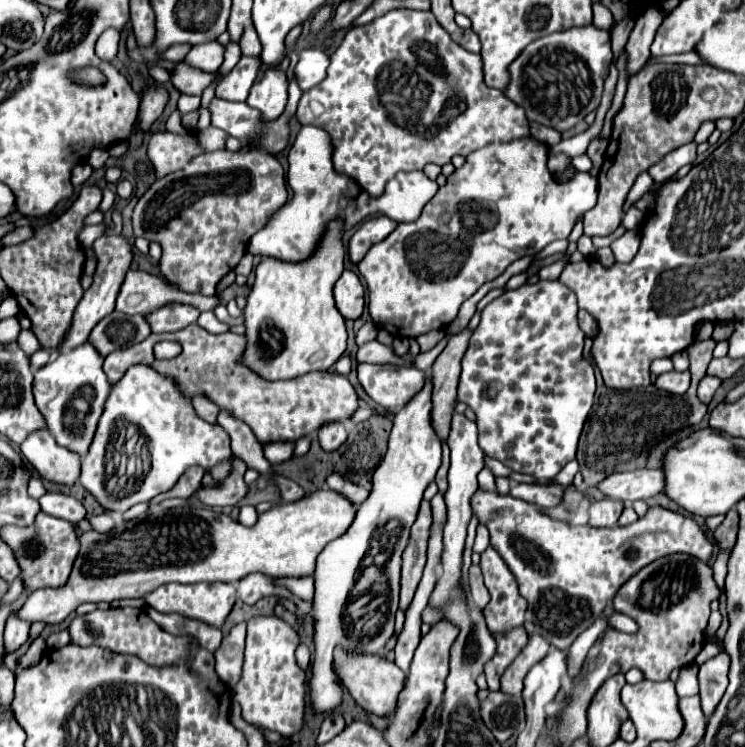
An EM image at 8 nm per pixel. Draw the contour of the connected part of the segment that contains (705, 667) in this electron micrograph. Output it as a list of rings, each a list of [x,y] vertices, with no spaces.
[[[725,651],[715,655],[713,659],[705,661],[699,667],[699,695],[705,715],[709,717],[717,703],[721,701],[727,689],[727,671],[729,671],[729,657]]]

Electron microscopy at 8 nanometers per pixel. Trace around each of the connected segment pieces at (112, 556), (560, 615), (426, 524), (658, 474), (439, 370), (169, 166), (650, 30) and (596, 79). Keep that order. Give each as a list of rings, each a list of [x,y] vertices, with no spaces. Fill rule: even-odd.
[[[315,491],[311,495],[301,497],[293,503],[279,503],[267,513],[259,515],[259,521],[253,527],[245,527],[233,521],[225,513],[217,513],[209,507],[175,507],[175,509],[157,509],[147,519],[135,519],[117,525],[111,533],[89,531],[81,535],[81,551],[73,565],[71,577],[63,587],[45,587],[35,589],[27,603],[17,611],[19,619],[27,623],[43,621],[45,625],[63,623],[81,603],[99,603],[99,601],[115,601],[115,599],[131,599],[145,597],[153,589],[165,583],[235,583],[249,573],[265,573],[275,579],[283,577],[309,577],[315,573],[315,559],[323,551],[323,547],[343,535],[347,527],[355,519],[355,511],[359,505],[351,503],[345,495],[337,491]]]
[[[477,491],[473,495],[471,505],[473,513],[479,517],[479,523],[489,527],[491,545],[499,551],[499,555],[513,571],[519,583],[519,591],[529,603],[527,619],[535,625],[535,631],[543,635],[557,649],[569,649],[571,643],[577,639],[577,635],[581,635],[587,627],[591,627],[591,623],[595,623],[595,619],[599,619],[599,615],[605,611],[605,607],[615,597],[619,587],[647,563],[671,553],[689,553],[699,557],[701,561],[709,561],[715,551],[715,541],[713,537],[707,537],[705,525],[677,511],[669,511],[665,507],[659,507],[659,527],[653,527],[657,525],[657,515],[653,509],[649,509],[633,525],[597,529],[589,525],[575,527],[569,523],[555,521],[543,515],[537,509],[537,505],[515,499],[511,495],[497,495],[495,491],[493,493]]]
[[[423,499],[417,519],[411,527],[409,543],[403,551],[403,567],[401,567],[401,609],[407,609],[415,589],[421,581],[423,567],[425,567],[425,551],[427,551],[427,539],[429,539],[429,527],[431,527],[431,505]]]
[[[641,469],[633,473],[613,473],[599,483],[599,491],[615,501],[633,503],[637,499],[649,499],[663,493],[665,471]]]
[[[463,329],[459,335],[453,335],[431,367],[431,383],[433,383],[431,423],[435,423],[435,435],[439,435],[441,443],[447,441],[447,435],[451,431],[451,415],[457,403],[461,357],[467,349],[469,337],[471,331],[467,329]]]
[[[169,131],[155,133],[147,147],[147,159],[153,165],[157,177],[179,171],[191,157],[199,153],[201,149],[193,137],[179,137]]]
[[[649,5],[637,19],[635,19],[635,27],[629,35],[629,41],[625,45],[627,53],[629,53],[629,61],[627,61],[627,69],[629,75],[637,73],[649,59],[649,47],[653,43],[655,31],[659,29],[659,25],[663,23],[663,11],[659,5]]]
[[[585,25],[571,27],[561,33],[551,33],[529,43],[523,53],[511,63],[511,83],[505,95],[515,105],[525,109],[529,121],[567,131],[599,107],[611,61],[611,35],[605,29]]]

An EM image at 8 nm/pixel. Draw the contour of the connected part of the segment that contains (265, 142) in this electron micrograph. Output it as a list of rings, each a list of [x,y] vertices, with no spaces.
[[[291,81],[288,86],[288,100],[285,113],[283,113],[277,121],[271,121],[271,123],[267,123],[267,125],[261,121],[259,111],[251,109],[247,103],[231,103],[231,101],[213,97],[213,101],[211,101],[211,105],[209,105],[209,111],[211,111],[211,119],[213,119],[213,125],[215,125],[215,127],[223,129],[225,133],[237,137],[237,139],[243,141],[243,143],[257,143],[259,149],[265,149],[265,151],[269,151],[269,153],[277,153],[277,151],[281,151],[281,149],[287,145],[287,139],[289,139],[287,121],[293,117],[293,113],[296,113],[299,97],[301,97],[301,89],[297,87],[295,81]]]

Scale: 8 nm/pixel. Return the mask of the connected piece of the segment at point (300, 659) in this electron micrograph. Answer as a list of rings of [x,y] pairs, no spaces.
[[[305,644],[299,645],[295,653],[296,661],[299,667],[306,671],[310,665],[312,660],[312,656],[309,648]]]

